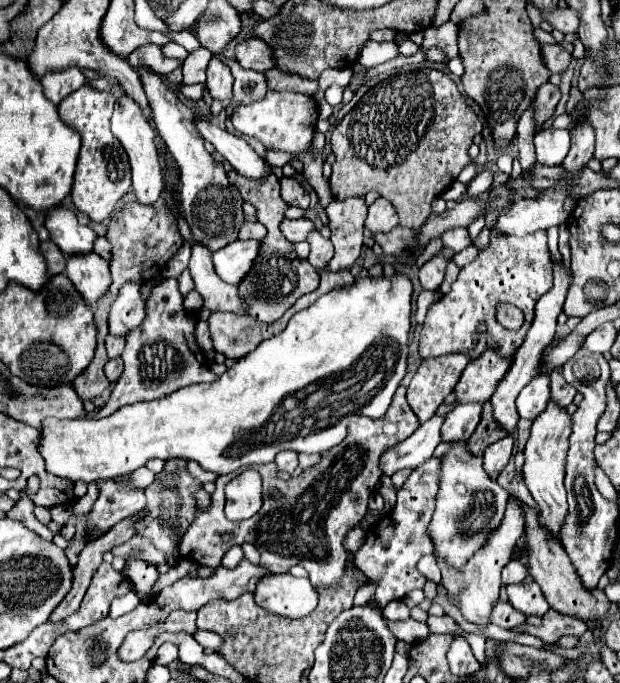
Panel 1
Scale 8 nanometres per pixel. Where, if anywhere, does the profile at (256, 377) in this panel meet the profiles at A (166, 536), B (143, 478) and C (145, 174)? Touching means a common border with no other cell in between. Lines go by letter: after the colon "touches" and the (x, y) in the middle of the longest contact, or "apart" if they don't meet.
A: touches (177, 458)
B: touches (133, 471)
C: apart

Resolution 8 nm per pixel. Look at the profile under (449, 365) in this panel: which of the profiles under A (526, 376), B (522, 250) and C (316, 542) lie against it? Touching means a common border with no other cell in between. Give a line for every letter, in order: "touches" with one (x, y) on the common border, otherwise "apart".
A: apart
B: touches (449, 353)
C: touches (411, 407)

